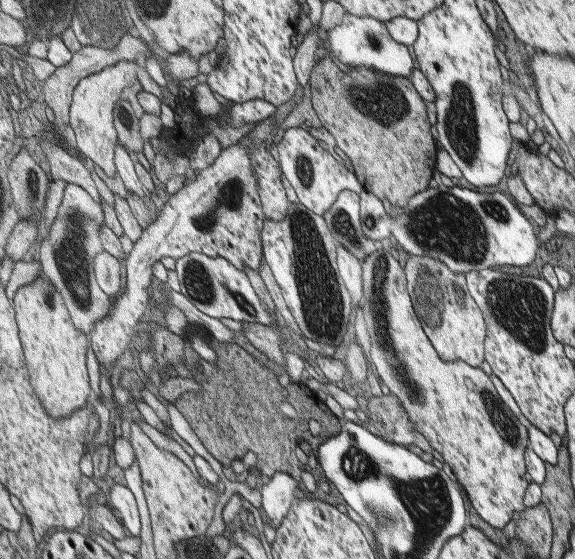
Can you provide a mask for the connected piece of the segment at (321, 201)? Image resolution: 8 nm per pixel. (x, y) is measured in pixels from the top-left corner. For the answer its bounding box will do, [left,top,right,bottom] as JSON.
[277,127,363,216]

